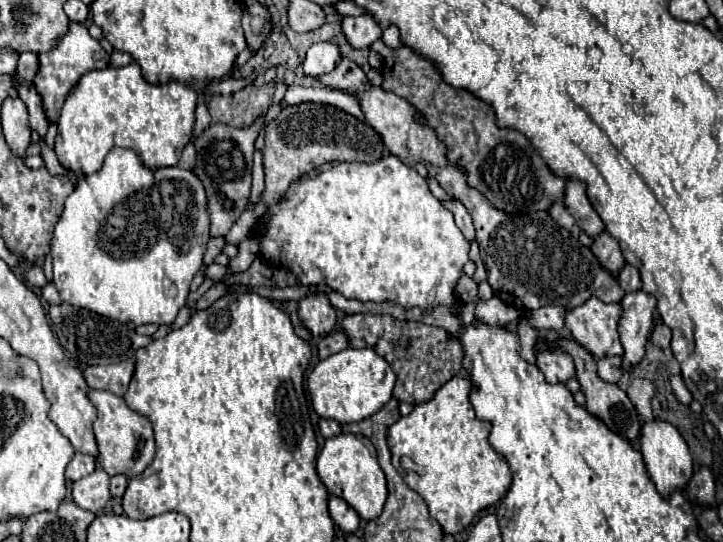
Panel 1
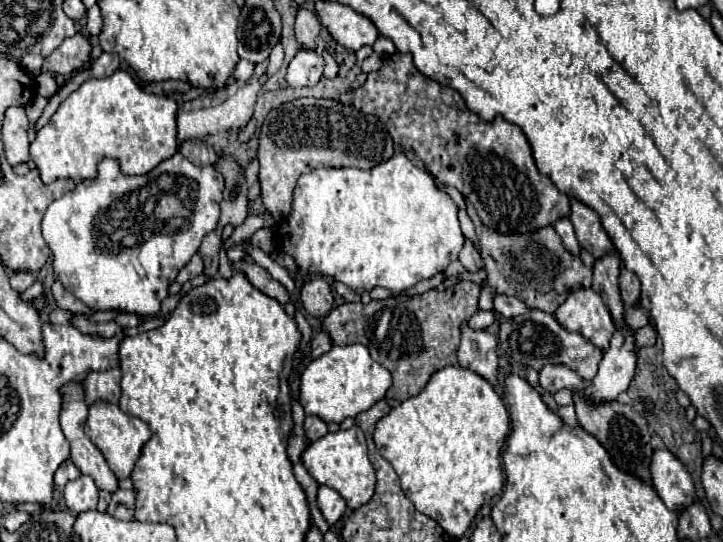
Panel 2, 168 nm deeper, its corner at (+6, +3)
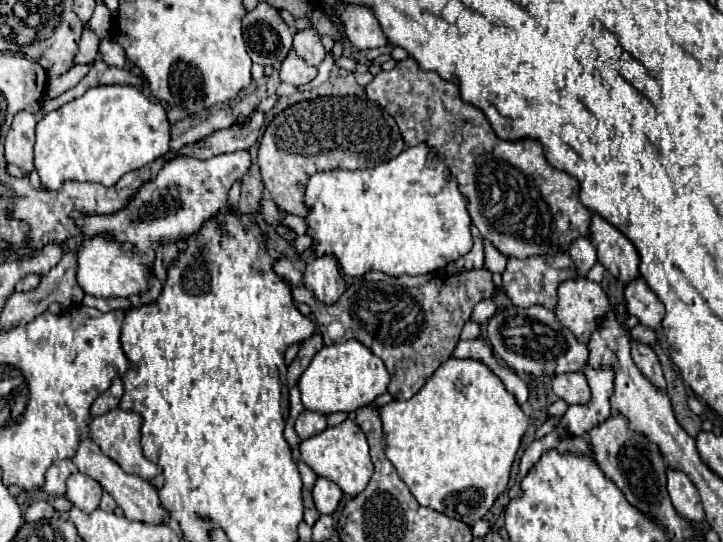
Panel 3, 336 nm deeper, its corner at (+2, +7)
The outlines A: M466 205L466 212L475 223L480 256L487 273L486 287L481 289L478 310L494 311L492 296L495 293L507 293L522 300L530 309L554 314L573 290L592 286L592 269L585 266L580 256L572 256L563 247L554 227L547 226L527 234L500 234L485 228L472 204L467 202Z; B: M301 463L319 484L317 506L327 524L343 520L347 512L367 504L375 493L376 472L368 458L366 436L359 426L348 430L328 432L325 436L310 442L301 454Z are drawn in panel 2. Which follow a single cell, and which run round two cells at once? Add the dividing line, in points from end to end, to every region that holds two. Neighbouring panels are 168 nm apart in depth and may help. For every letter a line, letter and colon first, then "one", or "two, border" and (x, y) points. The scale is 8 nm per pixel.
A: one
B: two, border (319, 485), (323, 484), (331, 487), (342, 498), (348, 509)

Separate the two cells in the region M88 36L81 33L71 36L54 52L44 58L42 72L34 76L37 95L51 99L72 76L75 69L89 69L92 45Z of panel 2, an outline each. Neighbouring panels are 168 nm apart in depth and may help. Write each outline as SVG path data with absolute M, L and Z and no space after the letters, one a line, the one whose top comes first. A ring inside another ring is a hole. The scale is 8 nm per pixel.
M77 33L67 38L50 56L44 58L42 71L55 72L58 87L62 87L75 69L89 69L92 52L89 43L87 34Z
M42 71L38 76L34 76L37 95L51 99L59 89L56 77L57 74L50 71Z

